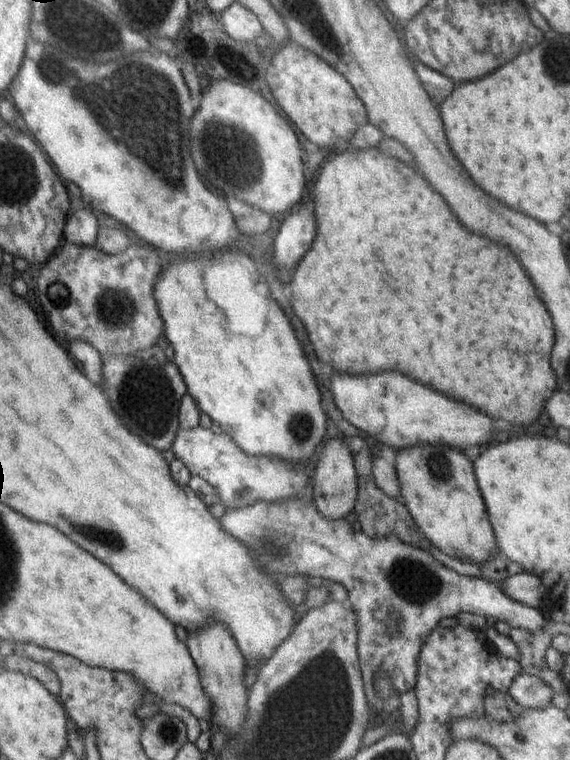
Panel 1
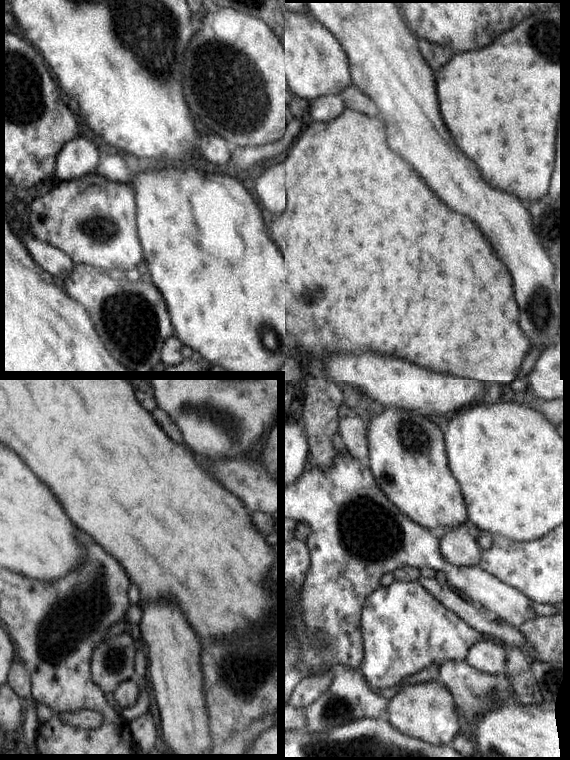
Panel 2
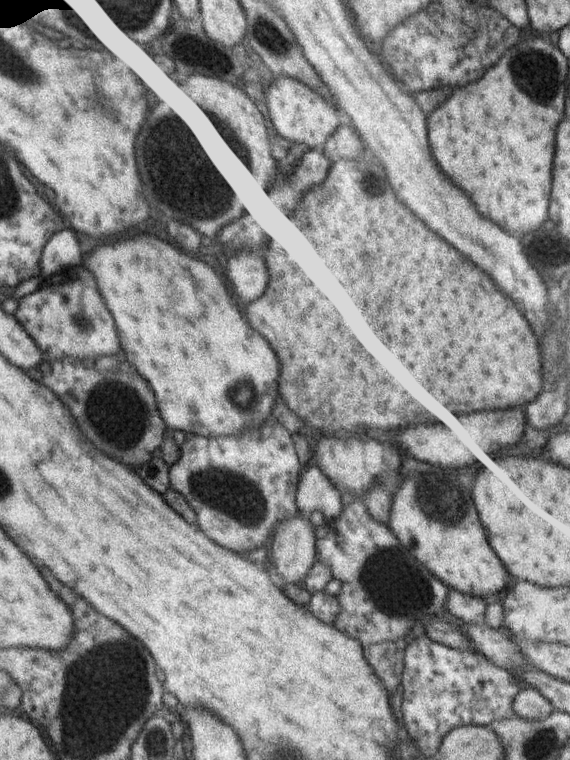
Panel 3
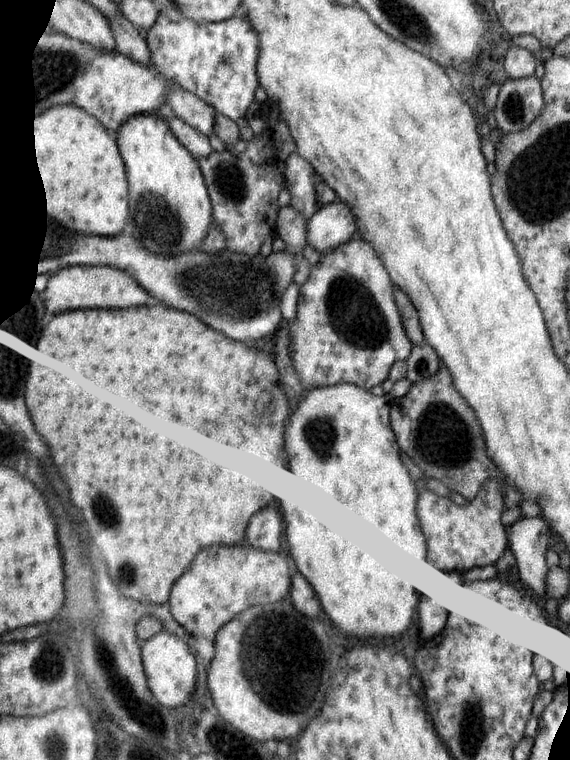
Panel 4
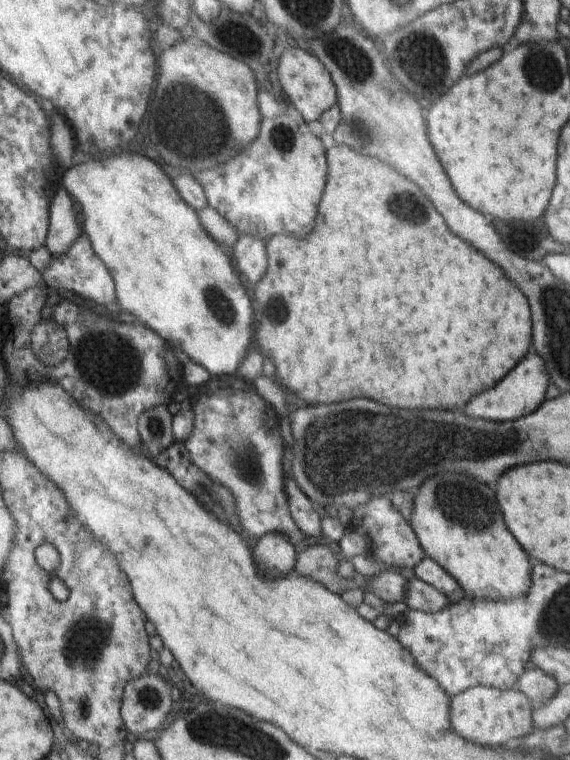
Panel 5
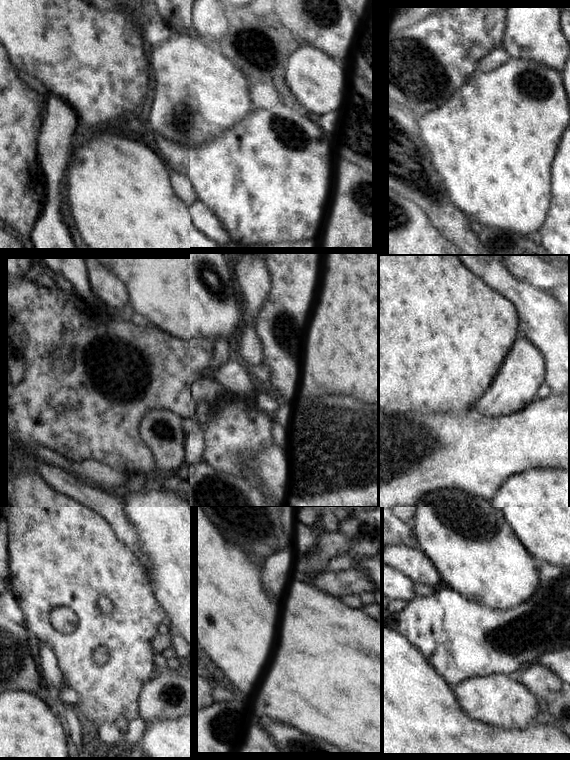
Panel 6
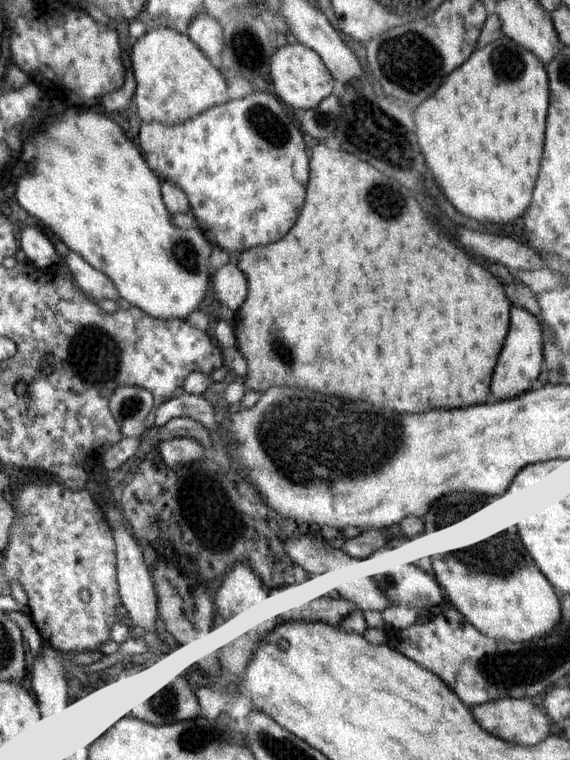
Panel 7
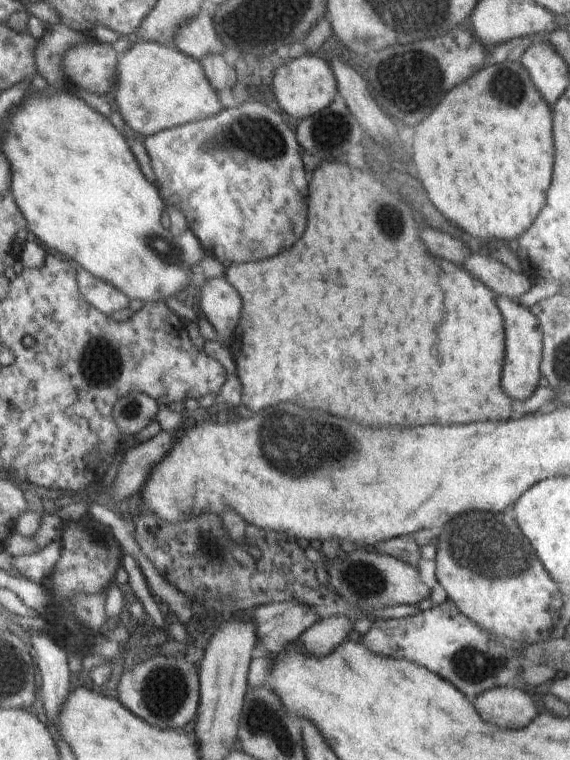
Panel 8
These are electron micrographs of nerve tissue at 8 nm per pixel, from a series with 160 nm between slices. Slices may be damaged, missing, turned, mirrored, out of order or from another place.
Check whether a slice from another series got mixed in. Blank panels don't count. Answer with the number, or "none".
none

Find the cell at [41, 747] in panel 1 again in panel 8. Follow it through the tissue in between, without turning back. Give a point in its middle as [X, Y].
[17, 753]

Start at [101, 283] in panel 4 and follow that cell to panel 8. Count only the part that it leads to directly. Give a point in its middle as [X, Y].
[522, 371]

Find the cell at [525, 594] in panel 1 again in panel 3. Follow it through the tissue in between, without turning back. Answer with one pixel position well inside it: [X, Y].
[472, 610]

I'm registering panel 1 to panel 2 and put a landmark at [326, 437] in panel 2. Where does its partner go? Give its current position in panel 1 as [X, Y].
[362, 490]

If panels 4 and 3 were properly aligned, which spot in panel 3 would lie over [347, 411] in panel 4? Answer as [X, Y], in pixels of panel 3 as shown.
[205, 403]

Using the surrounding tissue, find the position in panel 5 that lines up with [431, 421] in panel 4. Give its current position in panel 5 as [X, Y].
[135, 375]

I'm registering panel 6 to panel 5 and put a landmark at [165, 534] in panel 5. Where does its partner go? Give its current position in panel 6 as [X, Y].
[175, 533]

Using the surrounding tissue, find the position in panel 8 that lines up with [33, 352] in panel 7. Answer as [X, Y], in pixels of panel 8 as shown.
[37, 358]

